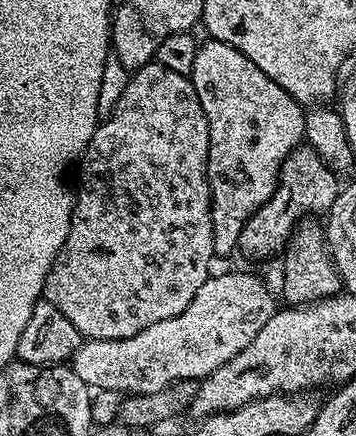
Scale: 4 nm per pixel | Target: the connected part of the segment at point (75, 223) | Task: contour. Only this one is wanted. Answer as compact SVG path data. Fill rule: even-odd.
M156 60L148 62L144 67L133 70L130 74L128 87L124 87L124 95L120 95L120 103L116 103L116 107L112 112L99 124L98 129L94 132L92 139L88 143L88 147L82 152L80 164L76 169L76 174L78 173L78 185L76 181L74 210L72 211L72 223L68 231L68 239L64 239L64 247L60 247L60 251L56 255L56 259L46 276L45 300L50 301L52 307L59 309L64 315L64 319L68 319L68 323L72 323L72 327L76 327L76 331L81 333L83 338L92 341L96 339L128 339L128 335L136 335L138 332L144 331L144 327L152 327L152 323L161 323L163 319L172 319L176 315L180 315L180 311L184 311L184 307L188 307L188 303L192 303L192 295L196 295L196 291L200 291L203 283L212 276L210 260L215 260L216 254L214 252L214 236L212 235L212 215L210 214L210 180L206 177L206 160L208 159L209 150L210 132L208 131L208 119L204 115L204 107L200 107L200 95L196 95L196 87L191 83L189 76L180 71L171 71L170 68L164 67Z

